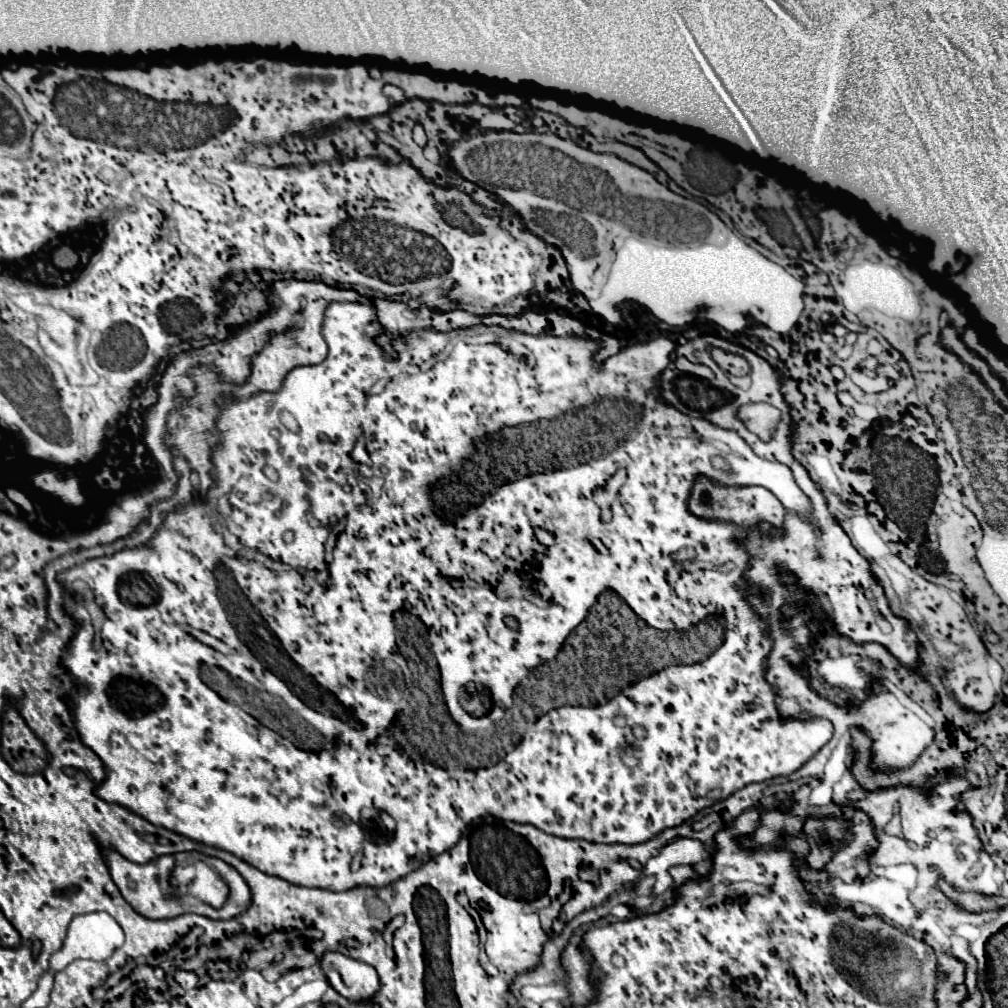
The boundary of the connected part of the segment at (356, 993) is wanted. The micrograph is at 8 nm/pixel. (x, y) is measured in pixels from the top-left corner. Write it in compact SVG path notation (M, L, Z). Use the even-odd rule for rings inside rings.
M325 953L320 963L333 989L353 1003L369 1001L379 991L377 971L363 961L341 953Z

